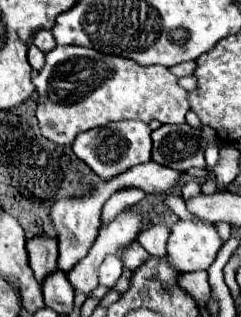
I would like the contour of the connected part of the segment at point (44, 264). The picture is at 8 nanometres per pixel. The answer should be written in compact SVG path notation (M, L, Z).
M34 238L28 242L30 268L34 278L42 284L44 278L58 270L58 246L54 238Z

